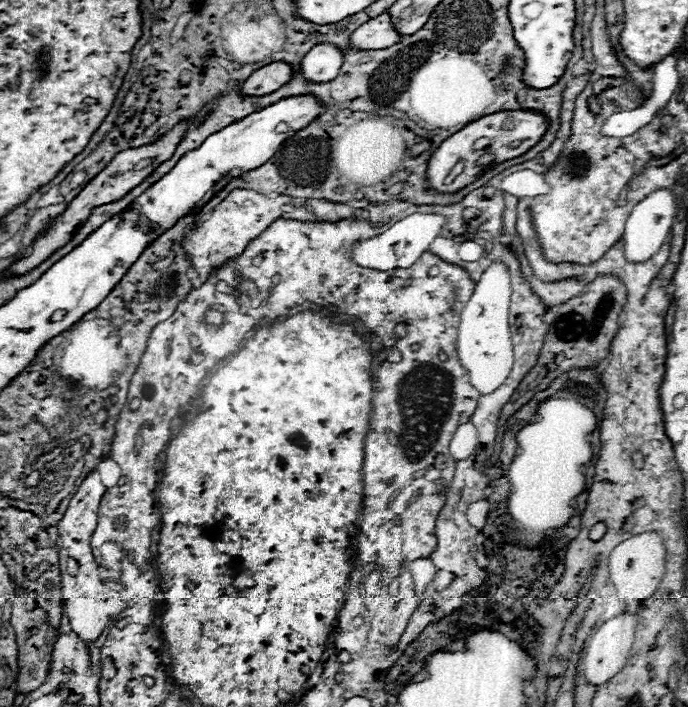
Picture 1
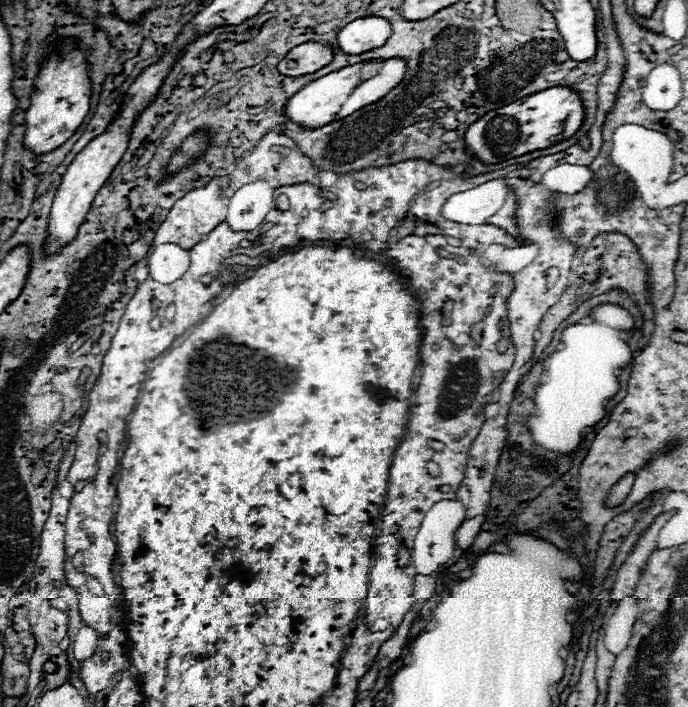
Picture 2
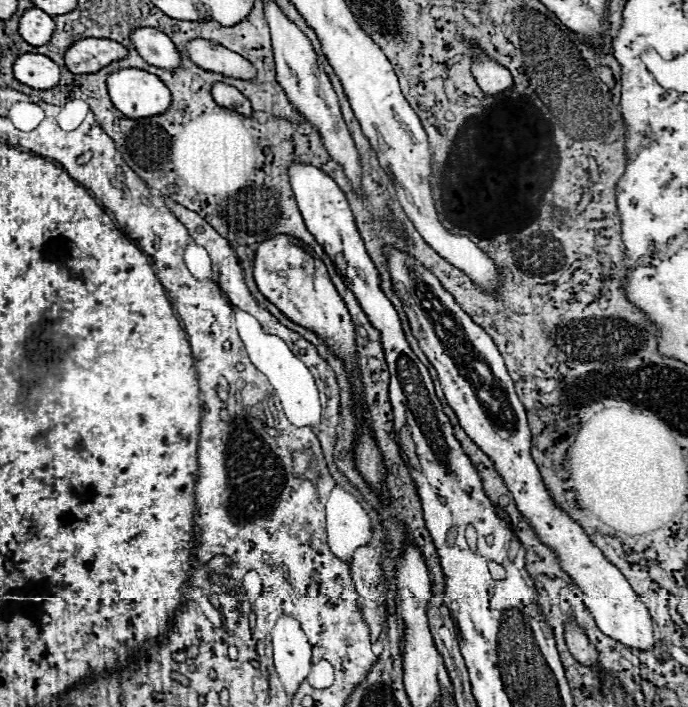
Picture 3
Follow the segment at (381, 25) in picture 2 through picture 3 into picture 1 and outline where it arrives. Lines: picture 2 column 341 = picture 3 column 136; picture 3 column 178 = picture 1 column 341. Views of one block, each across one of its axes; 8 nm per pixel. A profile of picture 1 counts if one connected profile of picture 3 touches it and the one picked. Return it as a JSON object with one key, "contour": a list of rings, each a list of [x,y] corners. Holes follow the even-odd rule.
{"contour":[[[332,44],[314,46],[300,62],[300,74],[308,82],[328,82],[338,76],[342,68],[342,52]]]}

